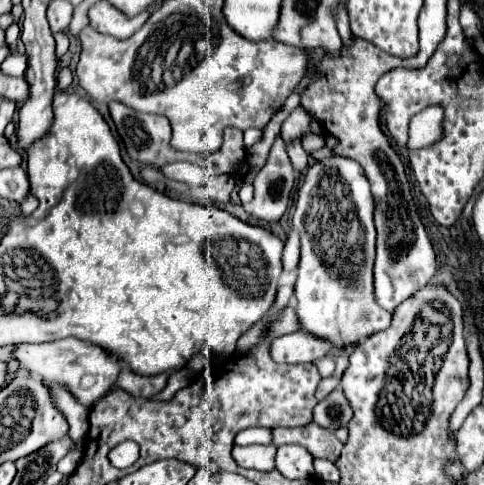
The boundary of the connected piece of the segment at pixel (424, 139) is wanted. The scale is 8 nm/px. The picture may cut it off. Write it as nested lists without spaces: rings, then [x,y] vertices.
[[[429,105],[423,111],[415,113],[409,121],[407,149],[421,149],[435,143],[441,137],[441,121],[443,121],[441,105]]]

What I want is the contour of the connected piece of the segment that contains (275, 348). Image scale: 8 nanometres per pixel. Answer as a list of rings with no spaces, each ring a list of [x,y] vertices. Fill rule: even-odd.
[[[303,331],[277,337],[271,343],[271,357],[277,363],[315,363],[331,351],[327,341],[319,341],[319,337],[311,337],[311,333]]]

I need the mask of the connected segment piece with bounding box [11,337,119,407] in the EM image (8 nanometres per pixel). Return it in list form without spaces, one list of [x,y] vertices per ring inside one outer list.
[[[75,337],[51,341],[51,343],[39,343],[39,345],[19,343],[13,347],[11,357],[19,361],[19,365],[29,373],[45,381],[57,381],[65,385],[87,407],[91,407],[99,397],[103,397],[113,387],[119,373],[119,361],[115,361],[115,357],[111,357],[109,353],[105,353],[103,349],[91,343],[87,345],[85,341],[77,341]]]

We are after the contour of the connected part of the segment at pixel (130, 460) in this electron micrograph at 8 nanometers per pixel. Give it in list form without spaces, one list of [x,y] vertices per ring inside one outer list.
[[[125,441],[109,453],[109,461],[119,469],[131,467],[137,459],[139,459],[139,445],[135,445],[133,441]]]

